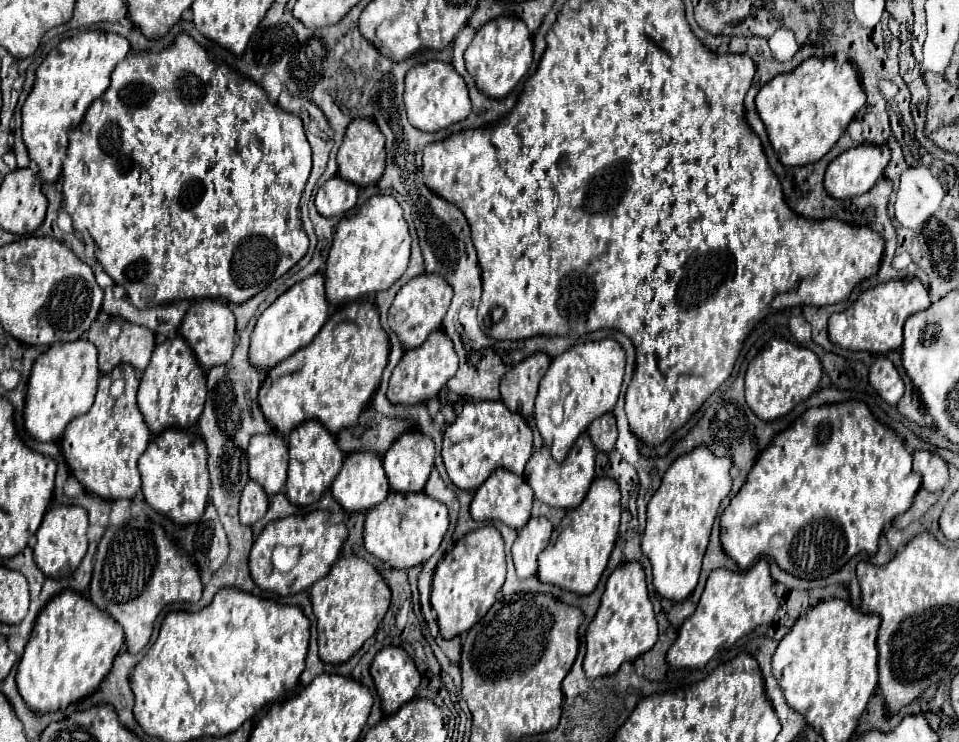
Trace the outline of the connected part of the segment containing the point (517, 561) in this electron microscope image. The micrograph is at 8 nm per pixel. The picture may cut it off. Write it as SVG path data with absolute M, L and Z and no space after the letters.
M530 517L520 529L512 545L512 559L520 579L532 577L538 571L538 555L546 549L552 533L552 523L546 517Z

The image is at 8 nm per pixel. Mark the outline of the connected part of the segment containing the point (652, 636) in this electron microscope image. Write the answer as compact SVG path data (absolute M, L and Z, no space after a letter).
M638 561L622 563L608 577L600 609L586 629L586 657L584 657L586 677L596 679L616 673L624 661L634 661L636 657L652 649L656 639L658 639L658 625L654 619L652 603L648 599L644 567Z

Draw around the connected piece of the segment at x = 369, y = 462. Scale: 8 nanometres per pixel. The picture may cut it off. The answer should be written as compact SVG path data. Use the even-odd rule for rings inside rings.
M350 453L330 487L334 499L346 511L366 511L390 493L382 459L376 453Z

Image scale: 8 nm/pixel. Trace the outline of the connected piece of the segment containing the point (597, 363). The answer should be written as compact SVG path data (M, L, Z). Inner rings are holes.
M600 339L600 341L586 341L580 345L570 347L556 359L552 359L550 369L540 381L540 391L536 397L536 409L534 419L536 427L544 439L544 443L550 447L550 453L554 461L562 461L566 453L570 451L572 443L578 439L580 433L588 429L588 425L602 417L604 413L612 411L620 393L624 377L624 349L616 339ZM566 383L570 387L570 393L564 397L564 421L562 425L552 425L550 421L550 405L560 397L560 385Z

